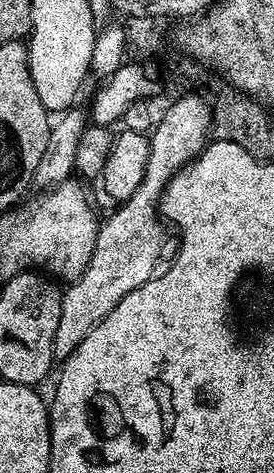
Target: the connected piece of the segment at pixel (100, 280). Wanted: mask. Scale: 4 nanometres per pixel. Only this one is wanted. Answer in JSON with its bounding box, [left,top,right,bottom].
[52,96,212,350]

